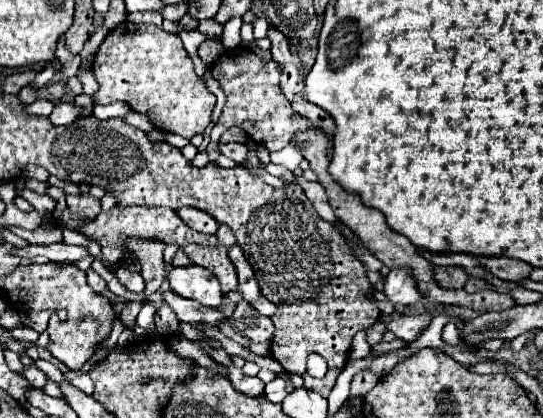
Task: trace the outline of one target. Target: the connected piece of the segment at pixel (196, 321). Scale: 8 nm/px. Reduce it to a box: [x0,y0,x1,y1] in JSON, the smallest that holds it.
[163,291,225,327]

